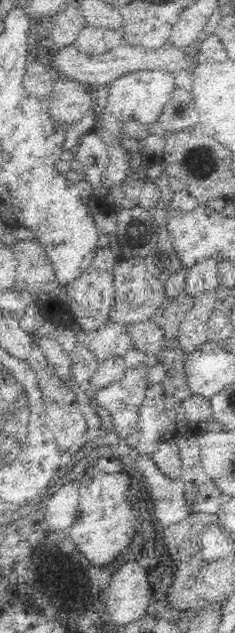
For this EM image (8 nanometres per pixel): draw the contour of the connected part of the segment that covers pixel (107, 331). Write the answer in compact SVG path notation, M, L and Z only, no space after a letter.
M107 322L99 327L99 339L93 339L93 331L87 335L85 345L96 355L100 364L108 357L123 356L129 349L133 349L126 324L121 322Z

